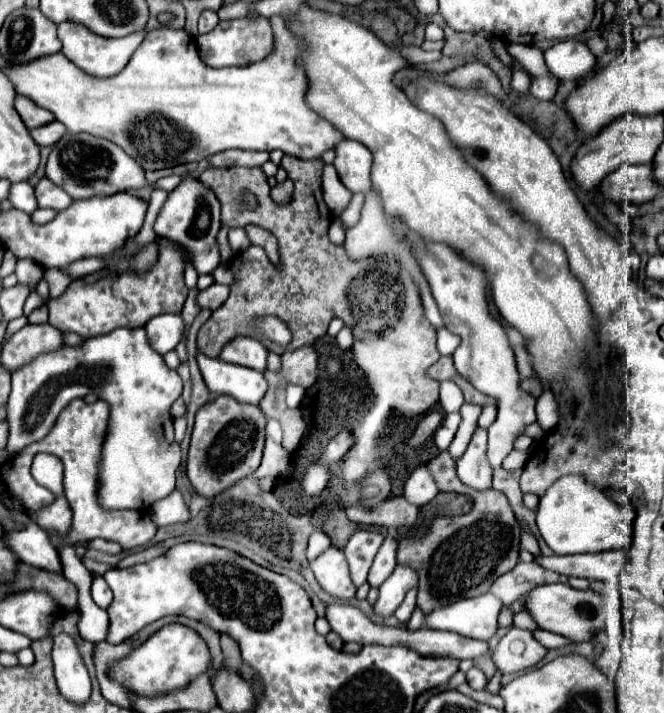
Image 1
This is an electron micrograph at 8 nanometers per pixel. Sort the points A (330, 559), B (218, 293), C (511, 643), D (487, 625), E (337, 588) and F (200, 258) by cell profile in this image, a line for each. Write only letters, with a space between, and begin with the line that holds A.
A E
B
C
D
F

